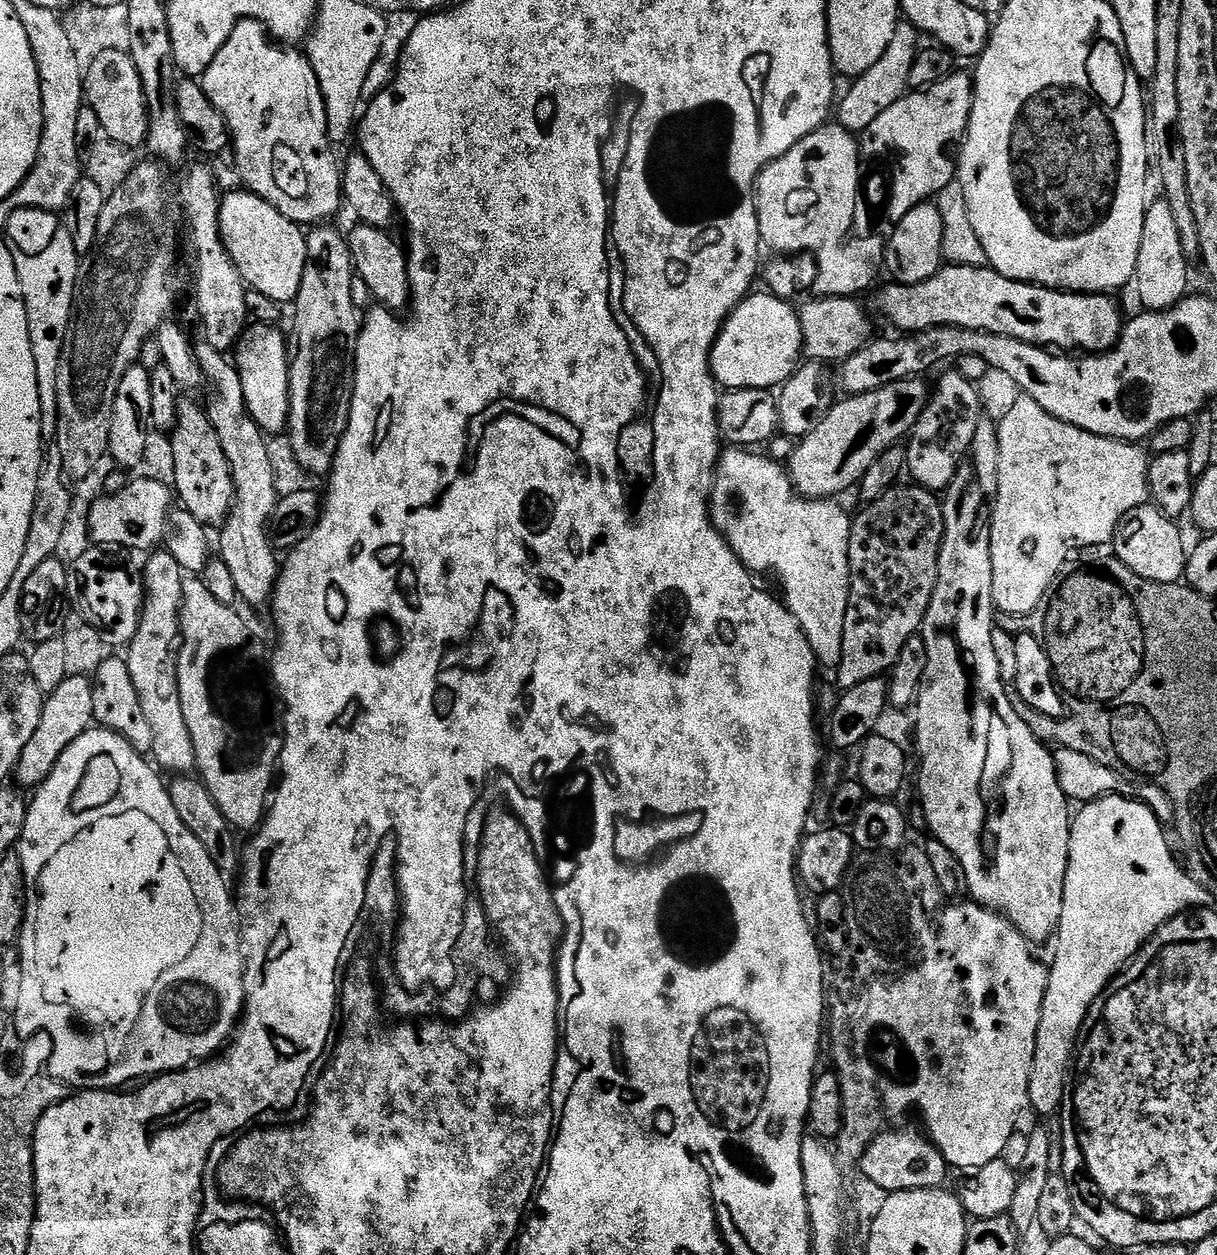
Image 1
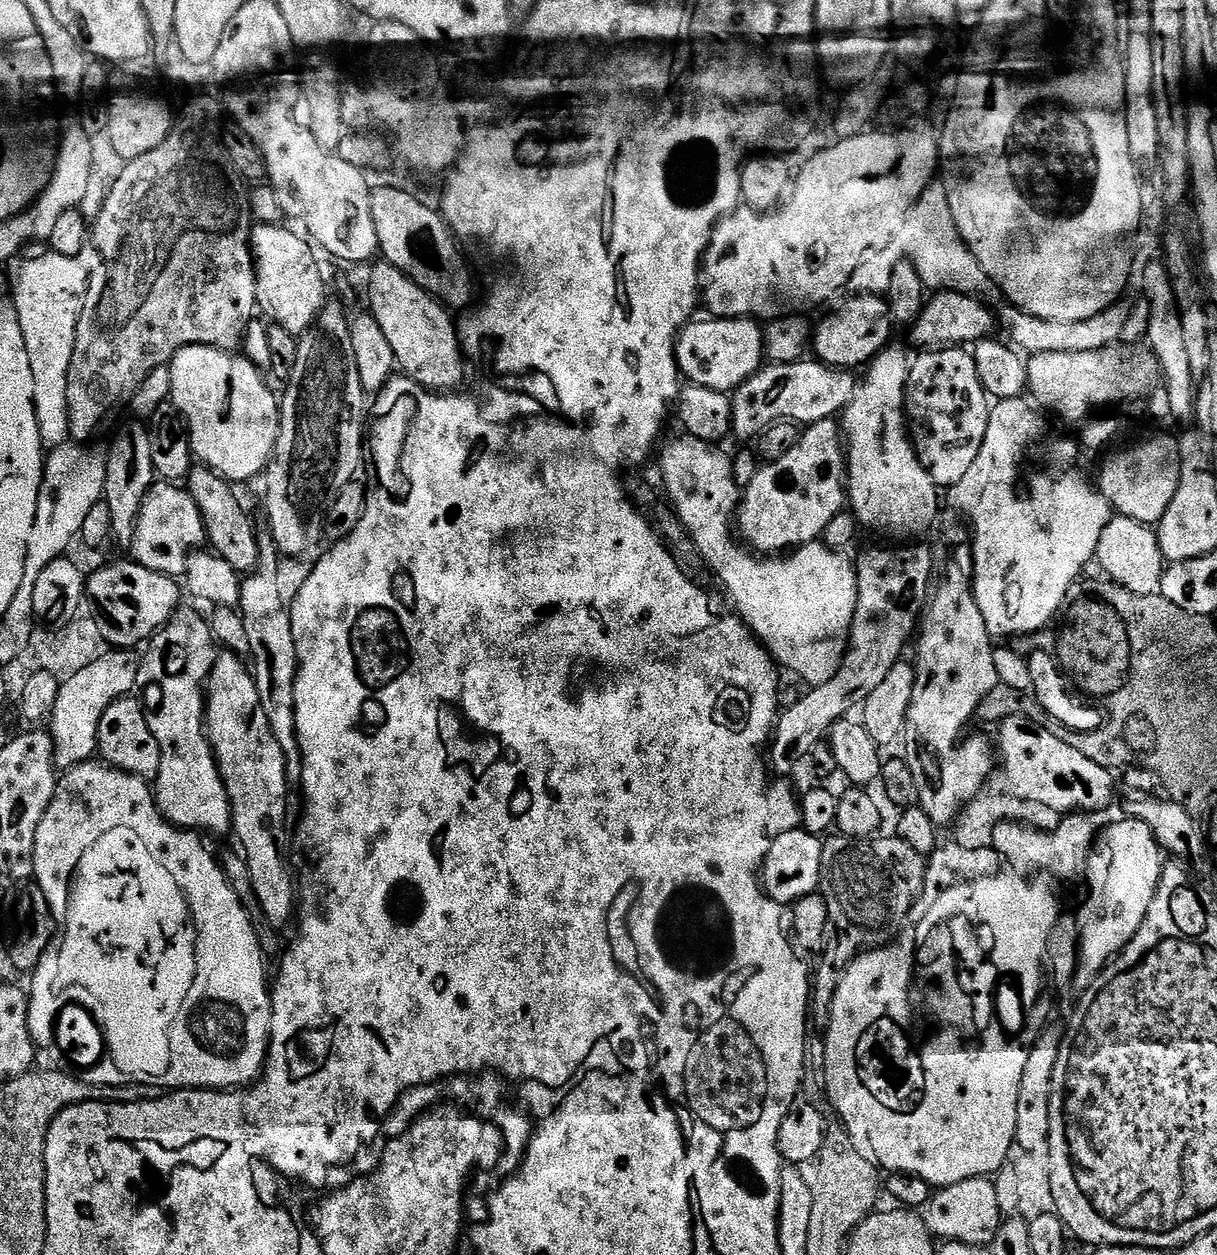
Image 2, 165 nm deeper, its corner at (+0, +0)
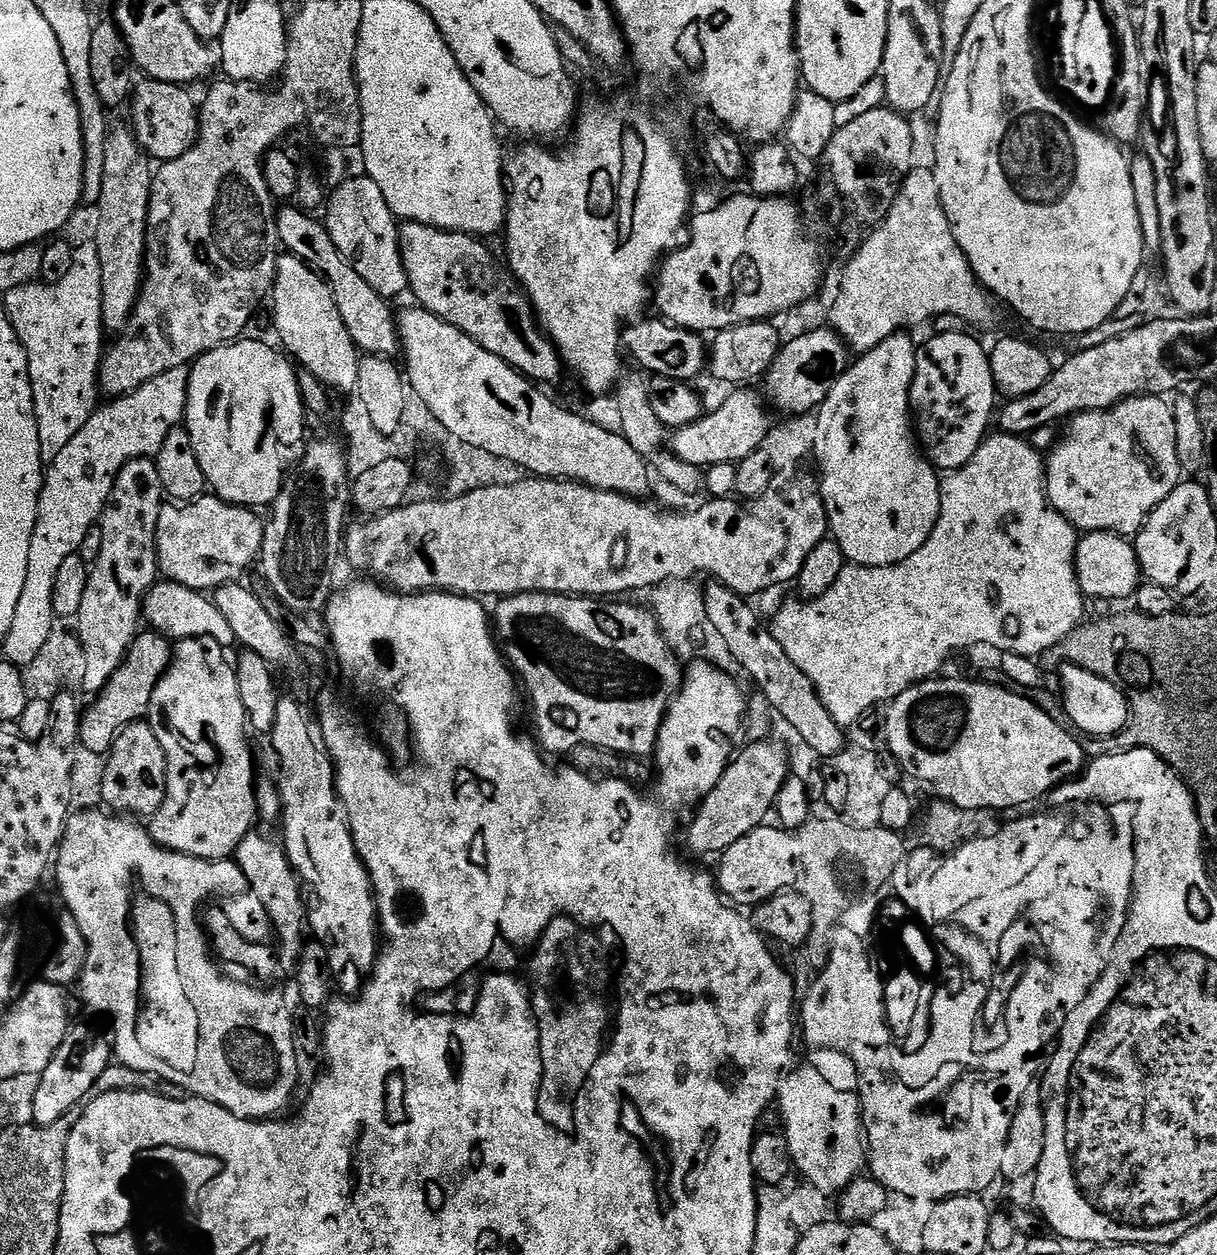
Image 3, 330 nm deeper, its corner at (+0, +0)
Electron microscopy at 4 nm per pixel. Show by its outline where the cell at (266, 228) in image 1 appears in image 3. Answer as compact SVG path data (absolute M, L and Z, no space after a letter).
M284 254L276 262L276 281L272 283L270 293L270 304L272 300L272 320L276 323L276 336L281 340L283 351L301 369L305 368L309 372L312 380L320 380L325 388L340 392L355 393L358 382L359 364L361 353L356 347L356 343L350 338L346 330L346 322L342 322L342 314L338 314L338 306L334 302L334 294L328 287L328 281L315 268L309 268L303 260L297 256Z

